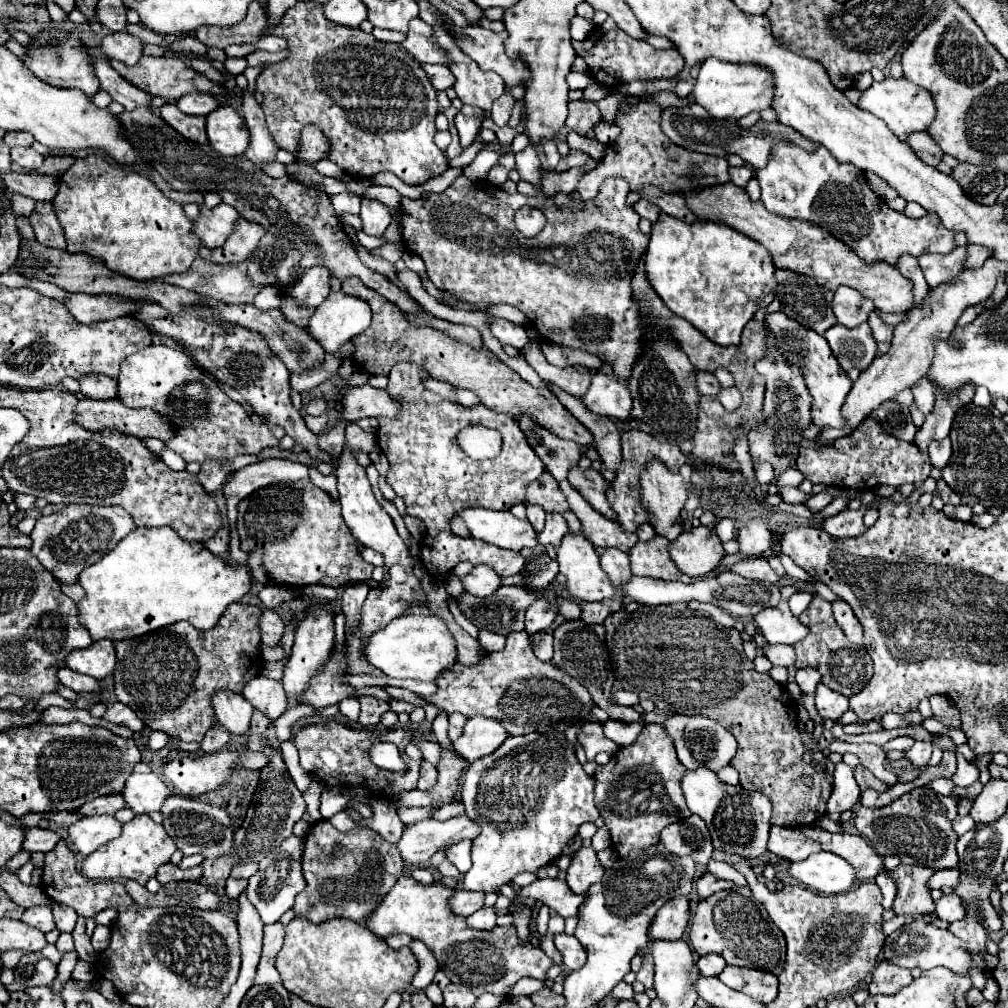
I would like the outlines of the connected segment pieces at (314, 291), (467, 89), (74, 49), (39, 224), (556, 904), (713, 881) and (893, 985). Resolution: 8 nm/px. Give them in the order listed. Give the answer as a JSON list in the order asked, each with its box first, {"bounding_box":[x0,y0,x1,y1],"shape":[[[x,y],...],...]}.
[{"bounding_box":[291,266,331,308],"shape":[[[319,266],[309,268],[291,290],[291,296],[299,304],[317,308],[331,292],[329,280],[331,280],[331,272],[327,272],[327,268],[319,268]]]},{"bounding_box":[433,26,505,112],"shape":[[[433,26],[433,28],[435,28],[435,36],[437,36],[439,44],[455,60],[449,68],[457,78],[455,92],[457,92],[459,100],[463,104],[477,106],[477,108],[489,112],[493,102],[505,92],[503,78],[499,74],[495,74],[495,72],[483,72],[471,58],[467,58],[467,54],[463,54],[455,46],[453,38],[441,26]]]},{"bounding_box":[21,28,99,96],"shape":[[[47,28],[47,30],[41,30],[41,32],[33,34],[31,40],[61,40],[55,46],[27,46],[25,48],[25,54],[23,54],[21,62],[39,80],[43,80],[43,82],[47,82],[51,86],[57,86],[57,88],[77,88],[77,90],[85,92],[87,96],[97,94],[99,80],[97,80],[97,76],[93,72],[91,56],[89,56],[89,52],[83,46],[79,46],[75,42],[79,38],[73,32],[67,32],[67,30],[61,30],[61,28]]]},{"bounding_box":[29,202,65,250],"shape":[[[37,202],[33,214],[29,216],[29,222],[33,226],[33,232],[35,232],[35,238],[39,244],[65,250],[65,238],[63,238],[63,232],[59,228],[53,204]]]},{"bounding_box":[519,878,587,918],"shape":[[[543,878],[543,880],[535,880],[533,884],[521,888],[519,896],[543,900],[545,906],[553,908],[563,918],[569,918],[569,916],[577,916],[577,910],[583,904],[583,900],[587,898],[587,892],[583,896],[579,896],[567,888],[565,880]]]},{"bounding_box":[697,872,735,898],"shape":[[[707,872],[703,878],[697,880],[697,892],[699,892],[701,898],[707,898],[707,896],[711,896],[711,894],[715,894],[715,892],[731,890],[731,888],[735,888],[733,882],[729,882],[729,880],[719,880],[719,878],[715,878],[713,874],[709,874],[709,872]]]},{"bounding_box":[869,960,911,994],"shape":[[[881,960],[877,964],[877,968],[873,970],[873,980],[869,984],[869,992],[871,994],[895,994],[899,992],[903,986],[911,984],[911,970],[907,968],[899,968],[899,966],[891,966],[887,960]]]}]

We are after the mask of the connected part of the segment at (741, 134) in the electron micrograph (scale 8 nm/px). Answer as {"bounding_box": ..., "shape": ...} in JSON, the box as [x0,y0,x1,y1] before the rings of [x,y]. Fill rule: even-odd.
{"bounding_box":[661,104,819,168],"shape":[[[689,104],[685,108],[665,108],[663,116],[661,116],[661,128],[679,146],[685,146],[689,150],[703,152],[703,154],[715,154],[715,156],[737,154],[747,164],[751,164],[753,168],[765,168],[767,166],[767,160],[769,160],[769,154],[771,154],[775,140],[789,140],[791,144],[795,144],[795,146],[799,146],[807,152],[813,152],[815,148],[819,148],[817,142],[807,140],[797,130],[793,130],[785,124],[757,120],[757,124],[753,124],[751,128],[741,128],[741,126],[733,124],[731,120],[715,120],[699,104]]]}

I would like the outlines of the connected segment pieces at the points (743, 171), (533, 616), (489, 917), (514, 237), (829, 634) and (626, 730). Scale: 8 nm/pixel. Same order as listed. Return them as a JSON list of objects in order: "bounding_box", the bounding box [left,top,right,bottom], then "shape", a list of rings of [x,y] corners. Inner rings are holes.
[{"bounding_box":[729,166,753,188],"shape":[[[741,166],[741,168],[729,168],[729,176],[731,176],[731,182],[743,188],[753,178],[753,172],[747,166]]]},{"bounding_box":[525,598,557,634],"shape":[[[539,598],[525,614],[525,630],[529,634],[547,630],[547,628],[551,628],[555,618],[557,618],[557,612],[555,612],[553,602],[547,598]]]},{"bounding_box":[467,906,497,930],"shape":[[[485,906],[485,908],[477,910],[475,914],[471,914],[467,918],[467,924],[475,930],[491,930],[491,928],[495,928],[495,918],[497,918],[495,912],[497,912],[495,906]]]},{"bounding_box":[403,174,649,380],"shape":[[[461,174],[443,194],[431,194],[429,200],[403,198],[403,246],[423,258],[431,282],[445,296],[441,304],[455,306],[457,302],[467,302],[473,310],[489,312],[491,302],[507,302],[519,308],[545,340],[597,354],[613,366],[615,376],[627,380],[631,378],[635,356],[639,356],[639,340],[643,340],[639,328],[647,324],[647,320],[639,316],[639,306],[631,300],[631,276],[635,276],[635,268],[649,244],[649,236],[637,226],[637,212],[625,202],[627,194],[627,182],[611,178],[603,180],[595,200],[581,200],[577,192],[539,200],[503,190],[483,190],[479,182],[471,182]],[[525,204],[539,208],[547,218],[543,232],[535,240],[527,240],[513,224],[513,214]]]},{"bounding_box":[793,594,873,698],"shape":[[[815,594],[809,608],[799,616],[799,621],[809,628],[809,636],[799,640],[799,644],[793,644],[795,654],[797,654],[797,664],[795,666],[797,668],[811,666],[811,668],[819,670],[821,676],[823,676],[821,682],[827,688],[831,688],[831,690],[835,690],[835,692],[839,692],[839,694],[843,694],[847,698],[861,692],[867,686],[867,682],[871,680],[871,676],[873,676],[871,658],[865,654],[865,650],[851,648],[847,636],[843,634],[843,630],[839,628],[839,624],[833,618],[831,604]],[[849,648],[851,648],[851,656],[845,656],[845,654],[849,654]]]},{"bounding_box":[603,720,645,746],"shape":[[[607,720],[603,724],[605,728],[605,736],[613,742],[617,742],[619,746],[629,746],[635,742],[635,738],[639,736],[639,732],[643,730],[645,722],[621,722],[621,720]]]}]

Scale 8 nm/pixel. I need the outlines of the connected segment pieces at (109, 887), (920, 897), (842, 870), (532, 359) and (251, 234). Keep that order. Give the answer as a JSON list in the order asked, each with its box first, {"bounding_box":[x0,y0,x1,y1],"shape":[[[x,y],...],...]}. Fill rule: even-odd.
[{"bounding_box":[41,842,133,918],"shape":[[[59,842],[51,852],[45,854],[45,866],[43,866],[43,880],[41,888],[47,892],[47,896],[57,902],[73,908],[79,916],[83,918],[95,918],[101,910],[109,906],[119,906],[119,904],[133,904],[131,896],[127,894],[125,886],[121,882],[93,882],[87,880],[81,872],[77,872],[77,858],[75,852],[67,846],[67,842]]]},{"bounding_box":[891,864,935,914],"shape":[[[903,864],[891,872],[897,880],[897,896],[893,902],[895,914],[931,914],[935,910],[935,902],[927,886],[933,874],[933,868]]]},{"bounding_box":[787,852,855,894],"shape":[[[817,852],[807,860],[793,862],[787,872],[801,884],[821,894],[847,892],[855,882],[855,870],[831,852]]]},{"bounding_box":[525,340,591,398],"shape":[[[533,340],[529,342],[529,348],[525,352],[525,358],[527,362],[533,366],[533,370],[545,380],[545,382],[551,382],[559,388],[563,388],[565,392],[569,392],[571,396],[577,396],[577,398],[583,398],[589,384],[591,384],[591,374],[583,374],[579,372],[577,368],[569,366],[569,368],[557,368],[557,366],[551,366],[541,348],[539,348],[539,342]]]},{"bounding_box":[199,218,265,264],"shape":[[[239,218],[239,224],[235,224],[235,232],[231,232],[231,236],[227,238],[227,242],[221,248],[215,248],[215,250],[201,248],[199,256],[209,262],[215,262],[215,264],[243,262],[255,250],[257,242],[261,240],[263,234],[265,234],[265,228],[261,228],[255,222]]]}]

